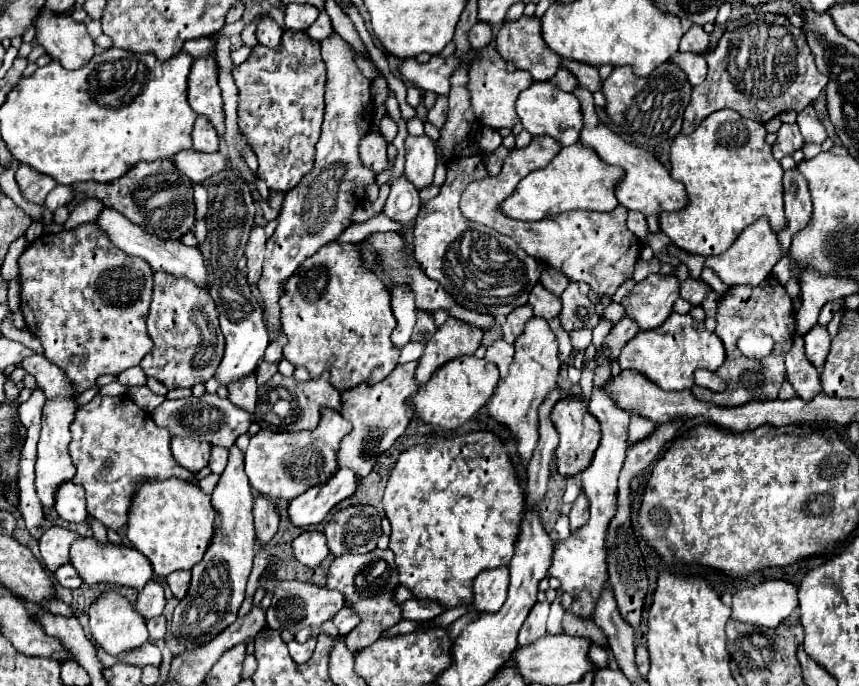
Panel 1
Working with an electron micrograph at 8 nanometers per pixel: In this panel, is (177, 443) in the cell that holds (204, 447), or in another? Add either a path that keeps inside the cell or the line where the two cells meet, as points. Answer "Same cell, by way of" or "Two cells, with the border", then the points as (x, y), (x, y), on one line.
Same cell, by way of (180, 451)

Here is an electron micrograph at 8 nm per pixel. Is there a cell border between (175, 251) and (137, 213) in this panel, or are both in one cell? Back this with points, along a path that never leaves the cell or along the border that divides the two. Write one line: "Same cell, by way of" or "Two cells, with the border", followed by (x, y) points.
Two cells, with the border (105, 208), (115, 209), (118, 213), (124, 214), (124, 217), (127, 217), (132, 223), (143, 227), (148, 233), (164, 239), (180, 240)

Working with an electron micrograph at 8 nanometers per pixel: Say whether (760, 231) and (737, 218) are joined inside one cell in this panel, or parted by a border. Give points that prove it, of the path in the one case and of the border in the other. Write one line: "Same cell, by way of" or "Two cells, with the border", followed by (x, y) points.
Two cells, with the border (721, 255), (735, 244), (743, 230), (748, 228), (748, 225), (752, 225), (752, 223), (759, 221), (761, 218), (768, 220), (772, 231), (777, 234)

